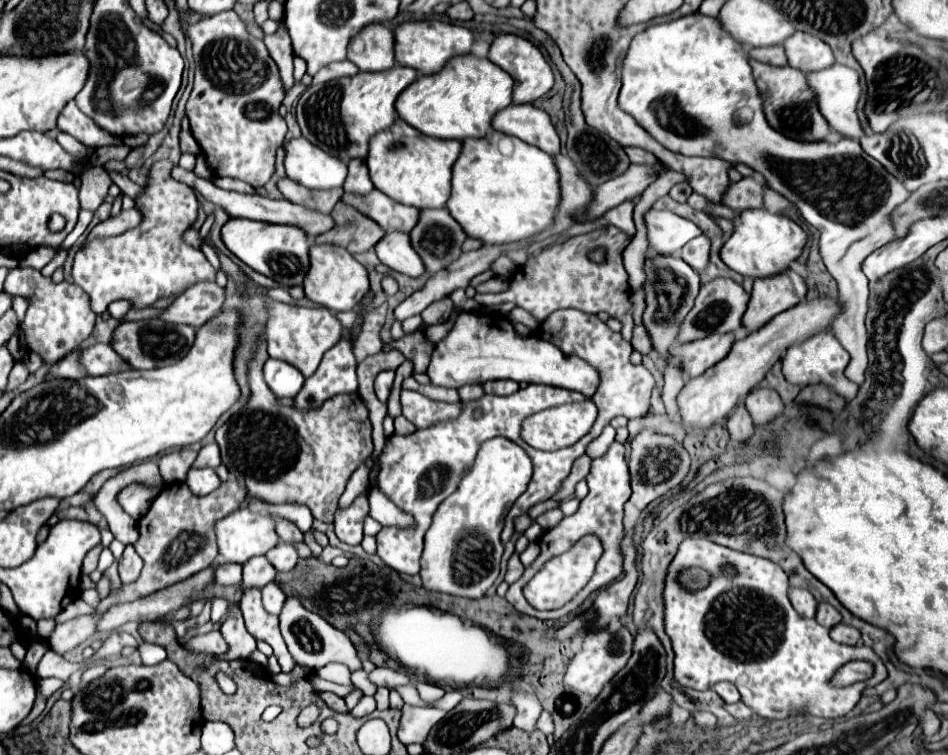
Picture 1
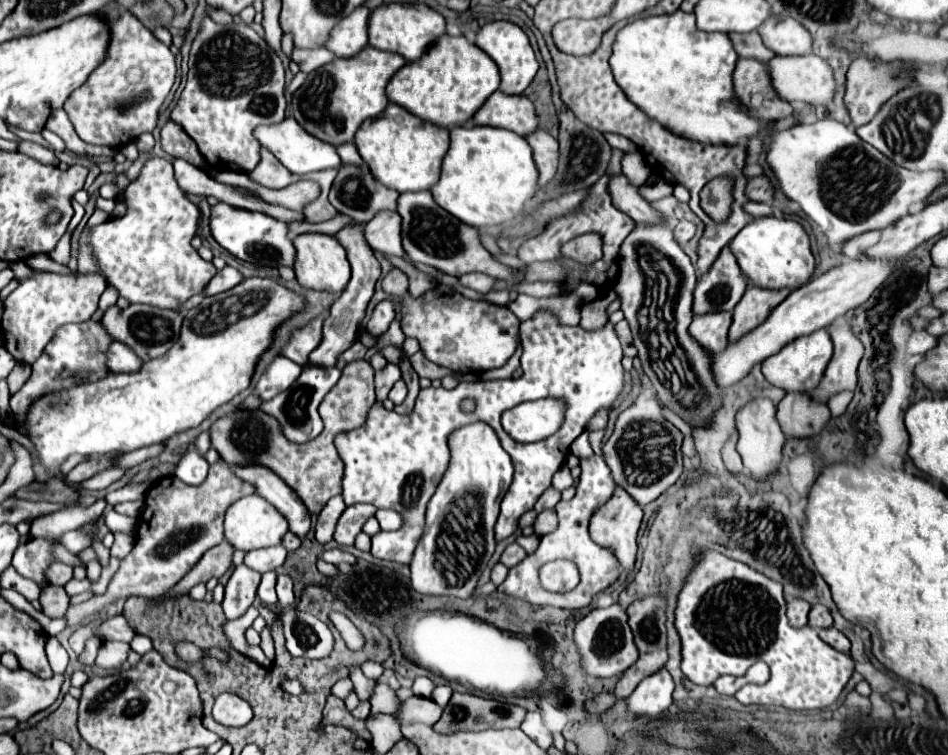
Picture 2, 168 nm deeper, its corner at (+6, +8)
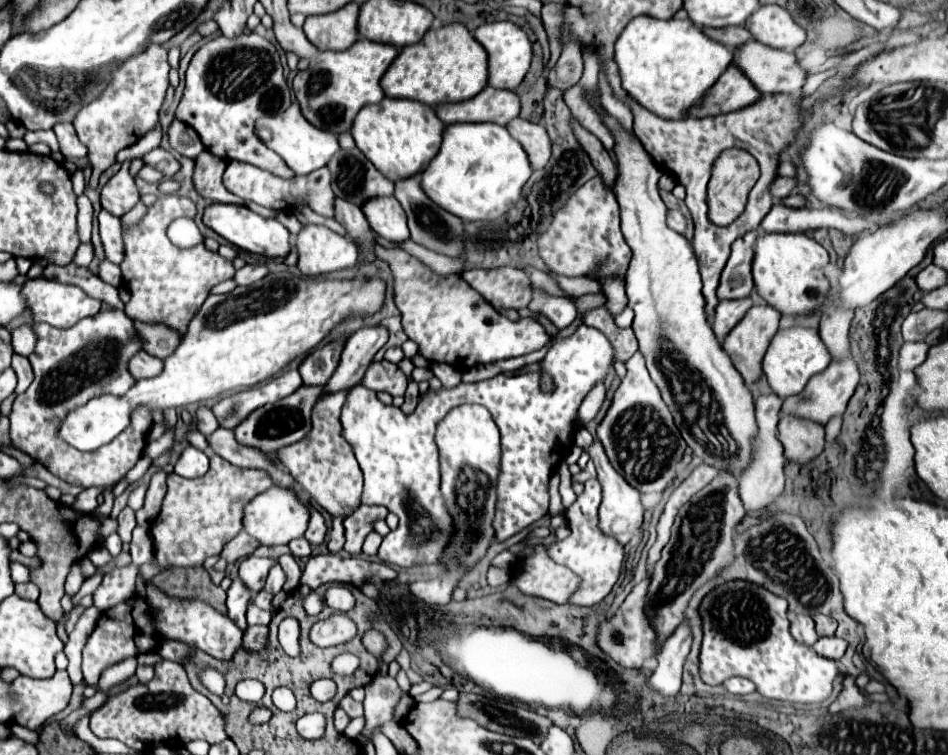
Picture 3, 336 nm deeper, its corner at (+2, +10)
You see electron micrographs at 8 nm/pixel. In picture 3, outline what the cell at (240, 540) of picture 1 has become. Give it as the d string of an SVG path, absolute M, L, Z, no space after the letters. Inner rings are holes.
M274 485L244 507L244 531L256 537L262 545L286 545L292 539L304 535L310 521L308 517L310 509L300 501L294 489L284 489Z

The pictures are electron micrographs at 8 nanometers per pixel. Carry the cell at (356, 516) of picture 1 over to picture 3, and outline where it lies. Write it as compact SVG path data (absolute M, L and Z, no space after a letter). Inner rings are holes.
M360 505L352 515L346 517L344 529L346 529L346 545L344 551L350 555L362 553L362 543L370 531L374 531L374 521L386 519L388 509L380 505Z

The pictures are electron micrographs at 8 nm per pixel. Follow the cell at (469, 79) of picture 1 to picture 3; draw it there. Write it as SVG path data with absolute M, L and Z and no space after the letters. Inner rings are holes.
M448 23L438 29L428 29L418 45L408 45L398 53L398 61L394 61L386 77L382 77L382 91L386 97L404 97L426 105L438 105L470 99L486 87L486 81L488 57L484 47L462 23Z

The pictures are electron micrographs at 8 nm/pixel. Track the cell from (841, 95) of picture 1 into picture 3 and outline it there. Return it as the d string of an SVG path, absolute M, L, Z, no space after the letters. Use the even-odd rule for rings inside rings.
M756 39L750 41L750 45L744 45L742 49L734 49L732 65L738 65L742 69L742 73L746 73L746 77L750 77L750 81L754 81L754 87L760 89L760 93L800 93L802 85L808 77L806 71L798 67L796 57L792 53L766 47L766 45L758 43Z

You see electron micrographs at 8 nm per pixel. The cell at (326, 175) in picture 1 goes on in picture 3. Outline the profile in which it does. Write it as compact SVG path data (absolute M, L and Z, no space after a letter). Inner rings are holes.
M292 101L292 105L286 111L278 113L278 115L270 115L270 117L258 119L254 133L258 135L258 139L268 149L278 153L296 175L308 175L308 173L324 167L330 161L330 157L340 149L336 135L334 133L326 133L326 131L310 125L302 117L300 107L298 107L296 101Z

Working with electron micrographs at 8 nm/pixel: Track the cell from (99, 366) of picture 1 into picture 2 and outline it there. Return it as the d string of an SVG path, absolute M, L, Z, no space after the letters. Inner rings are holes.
M112 341L112 345L106 351L106 367L110 367L112 373L130 373L140 369L142 361L136 357L136 353L122 345L120 341Z

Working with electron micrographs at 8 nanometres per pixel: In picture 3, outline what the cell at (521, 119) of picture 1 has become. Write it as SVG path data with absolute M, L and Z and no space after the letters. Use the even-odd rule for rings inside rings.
M486 87L478 97L470 101L458 101L458 105L436 105L438 119L450 123L498 123L506 125L520 113L520 99L514 91Z

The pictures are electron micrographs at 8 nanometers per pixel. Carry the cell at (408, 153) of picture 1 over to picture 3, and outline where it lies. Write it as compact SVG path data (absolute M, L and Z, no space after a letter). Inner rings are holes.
M384 97L378 105L366 105L358 111L350 129L356 147L374 163L374 167L390 181L414 177L422 173L442 143L444 123L436 117L434 107L410 99Z

